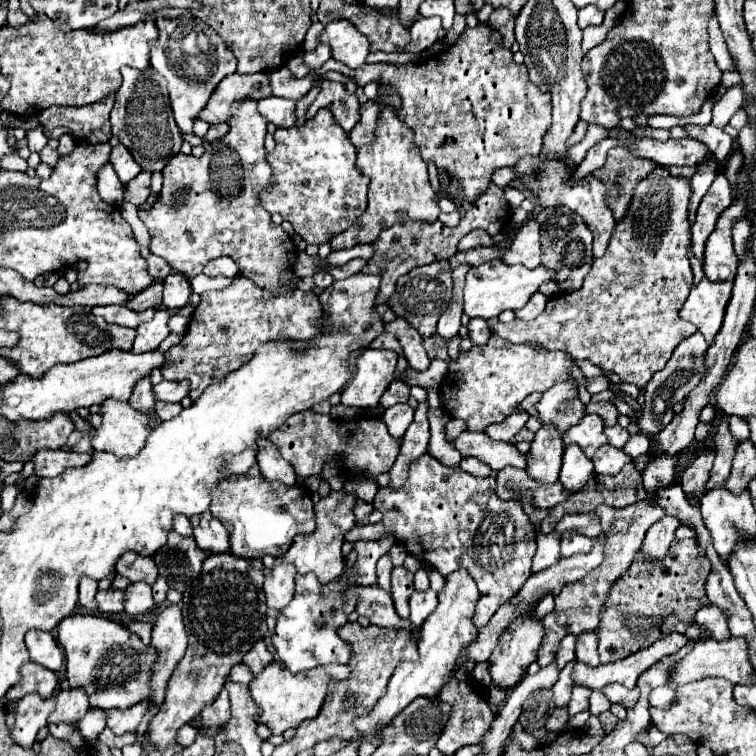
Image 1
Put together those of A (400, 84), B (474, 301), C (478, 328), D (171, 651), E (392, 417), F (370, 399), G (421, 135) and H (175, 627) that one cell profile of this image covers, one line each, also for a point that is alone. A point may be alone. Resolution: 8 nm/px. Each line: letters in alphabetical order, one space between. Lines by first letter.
A G
B
C
D H
E
F

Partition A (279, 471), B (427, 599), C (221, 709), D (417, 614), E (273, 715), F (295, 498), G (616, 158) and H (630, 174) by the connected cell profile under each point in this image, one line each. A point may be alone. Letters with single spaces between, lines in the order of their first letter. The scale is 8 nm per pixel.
A
B D
C
E
F
G H

